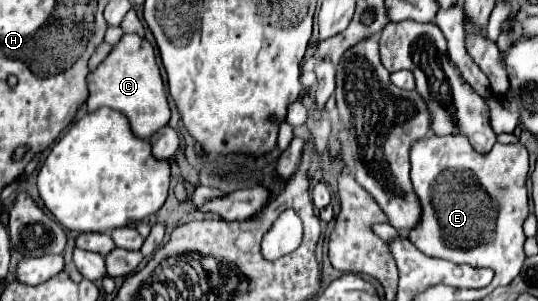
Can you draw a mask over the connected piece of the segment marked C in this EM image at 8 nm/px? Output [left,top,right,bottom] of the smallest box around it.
[87,35,171,139]

